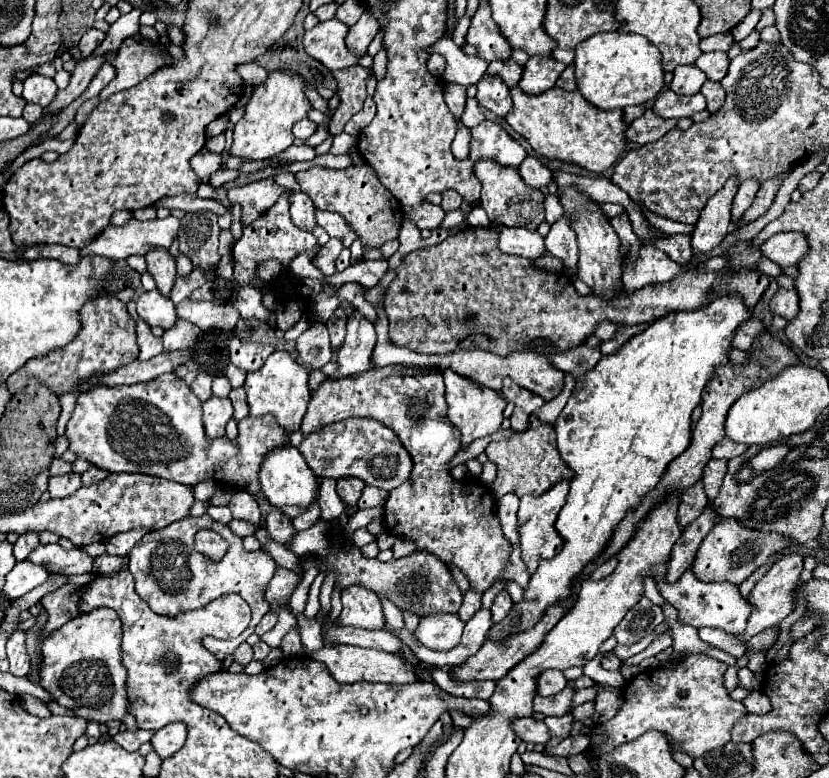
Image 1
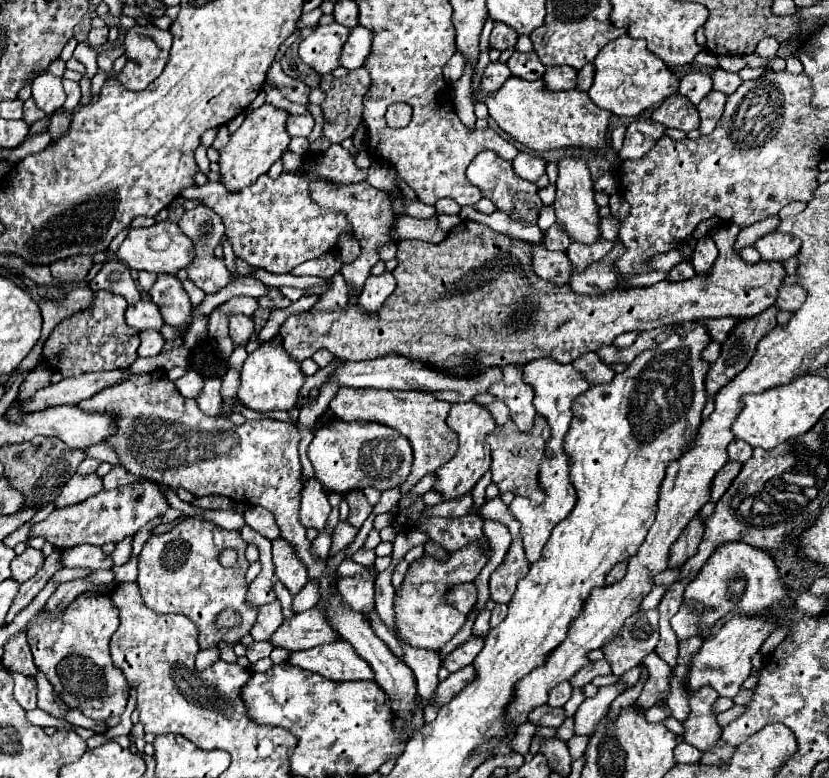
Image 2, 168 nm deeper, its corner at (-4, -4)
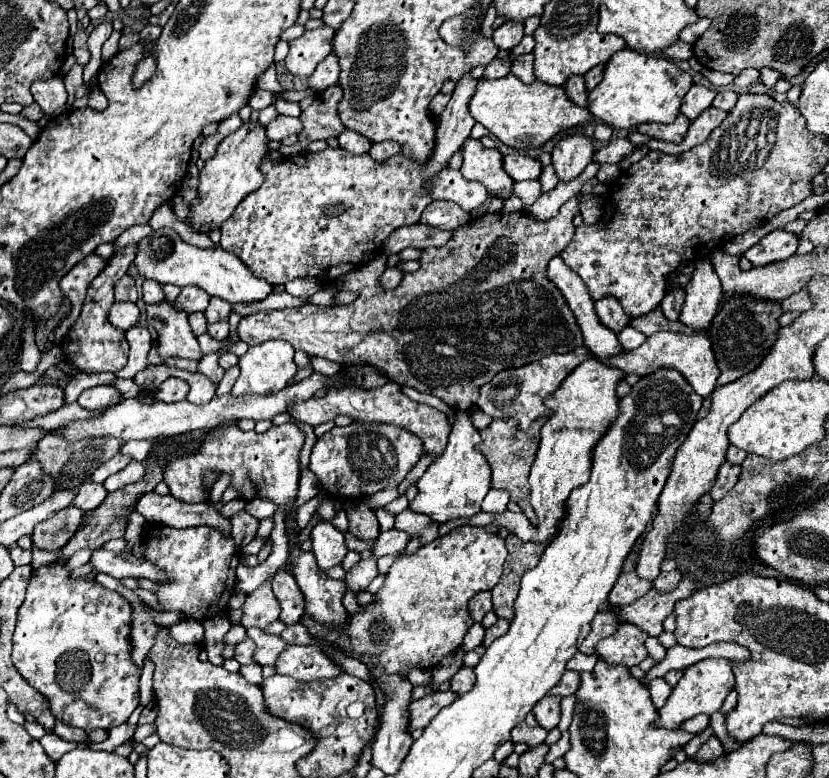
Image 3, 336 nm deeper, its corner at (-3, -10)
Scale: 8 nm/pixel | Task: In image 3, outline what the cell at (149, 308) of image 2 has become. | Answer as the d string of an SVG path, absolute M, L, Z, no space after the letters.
M115 302L109 312L107 312L107 320L121 330L129 330L137 324L139 320L139 308L133 302Z

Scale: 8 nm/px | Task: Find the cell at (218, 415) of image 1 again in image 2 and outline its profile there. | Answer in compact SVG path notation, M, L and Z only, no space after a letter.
M208 378L204 388L202 388L202 394L196 398L198 406L202 408L204 414L208 416L226 416L224 410L222 410L222 396L220 396L220 380L218 378Z

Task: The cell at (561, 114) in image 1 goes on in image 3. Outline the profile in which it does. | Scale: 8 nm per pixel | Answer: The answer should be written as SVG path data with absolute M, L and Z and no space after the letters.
M513 74L501 80L477 80L475 94L469 100L469 114L503 144L521 152L535 150L561 130L587 124L591 120L591 112L575 106L561 86L541 84L539 80L525 84Z

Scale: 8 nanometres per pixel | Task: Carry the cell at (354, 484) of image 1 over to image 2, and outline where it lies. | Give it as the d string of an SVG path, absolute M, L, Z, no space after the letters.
M350 490L350 492L346 494L346 502L348 502L348 506L350 506L348 522L350 522L352 526L360 528L362 522L370 516L372 506L368 504L368 500L366 500L366 496L364 496L362 490Z

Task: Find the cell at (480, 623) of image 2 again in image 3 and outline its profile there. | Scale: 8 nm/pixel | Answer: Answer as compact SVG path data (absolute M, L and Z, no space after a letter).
M477 646L475 650L469 650L469 652L465 652L465 656L463 656L463 664L461 664L461 666L475 668L475 666L479 664L479 658L483 656L483 652L485 652L485 646Z

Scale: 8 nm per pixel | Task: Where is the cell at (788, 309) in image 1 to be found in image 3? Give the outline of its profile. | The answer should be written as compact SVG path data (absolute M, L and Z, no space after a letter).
M801 290L801 292L795 292L793 296L785 298L785 300L781 302L781 306L783 306L785 312L791 312L791 310L805 312L805 310L813 308L813 298L811 298L811 294L809 294L807 290Z

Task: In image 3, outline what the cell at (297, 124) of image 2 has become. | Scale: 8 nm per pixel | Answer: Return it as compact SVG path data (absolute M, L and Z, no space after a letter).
M277 116L275 120L271 120L265 126L265 134L269 136L269 140L281 140L295 132L301 132L301 122L297 118L289 118L289 116Z

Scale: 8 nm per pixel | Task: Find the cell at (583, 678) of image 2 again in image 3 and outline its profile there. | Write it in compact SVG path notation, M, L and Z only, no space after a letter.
M567 670L565 676L561 678L561 684L557 684L557 688L551 688L549 694L551 694L551 696L571 696L571 694L579 688L579 682L581 682L579 672Z

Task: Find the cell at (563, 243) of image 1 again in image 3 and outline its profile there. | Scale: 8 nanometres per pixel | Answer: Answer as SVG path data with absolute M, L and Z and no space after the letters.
M605 298L605 300L597 300L595 302L595 312L599 316L599 320L611 328L613 332L621 332L627 324L629 324L629 318L625 316L621 304L617 304L617 300L613 298Z

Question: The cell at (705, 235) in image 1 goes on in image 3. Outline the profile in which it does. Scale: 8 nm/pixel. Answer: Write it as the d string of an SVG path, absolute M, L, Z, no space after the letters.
M707 258L699 260L689 284L685 286L685 302L681 308L679 322L697 332L707 330L721 300L723 288L711 262Z

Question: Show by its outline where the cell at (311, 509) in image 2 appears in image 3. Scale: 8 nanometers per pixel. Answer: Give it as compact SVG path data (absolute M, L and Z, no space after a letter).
M321 520L311 532L311 540L313 540L311 552L321 570L329 570L343 562L347 554L347 546L343 534L335 526Z

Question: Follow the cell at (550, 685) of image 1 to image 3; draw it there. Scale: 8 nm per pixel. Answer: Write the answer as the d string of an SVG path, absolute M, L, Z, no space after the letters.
M545 696L545 698L541 698L541 700L535 704L533 714L535 714L535 720L539 722L541 728L553 730L553 728L559 724L559 716L561 716L559 700L561 700L561 698Z

